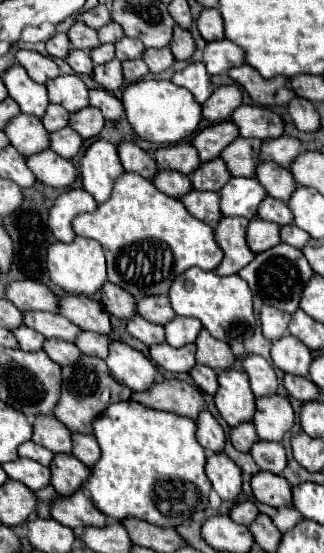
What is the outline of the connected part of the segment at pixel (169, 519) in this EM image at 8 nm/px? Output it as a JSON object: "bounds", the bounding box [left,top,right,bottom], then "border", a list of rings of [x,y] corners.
{"bounds":[83,400,211,528],"border":[[[127,400],[109,404],[93,420],[93,436],[99,442],[101,458],[83,488],[105,516],[113,520],[133,516],[175,528],[189,524],[199,510],[207,508],[211,482],[205,476],[205,450],[195,440],[195,420]]]}

